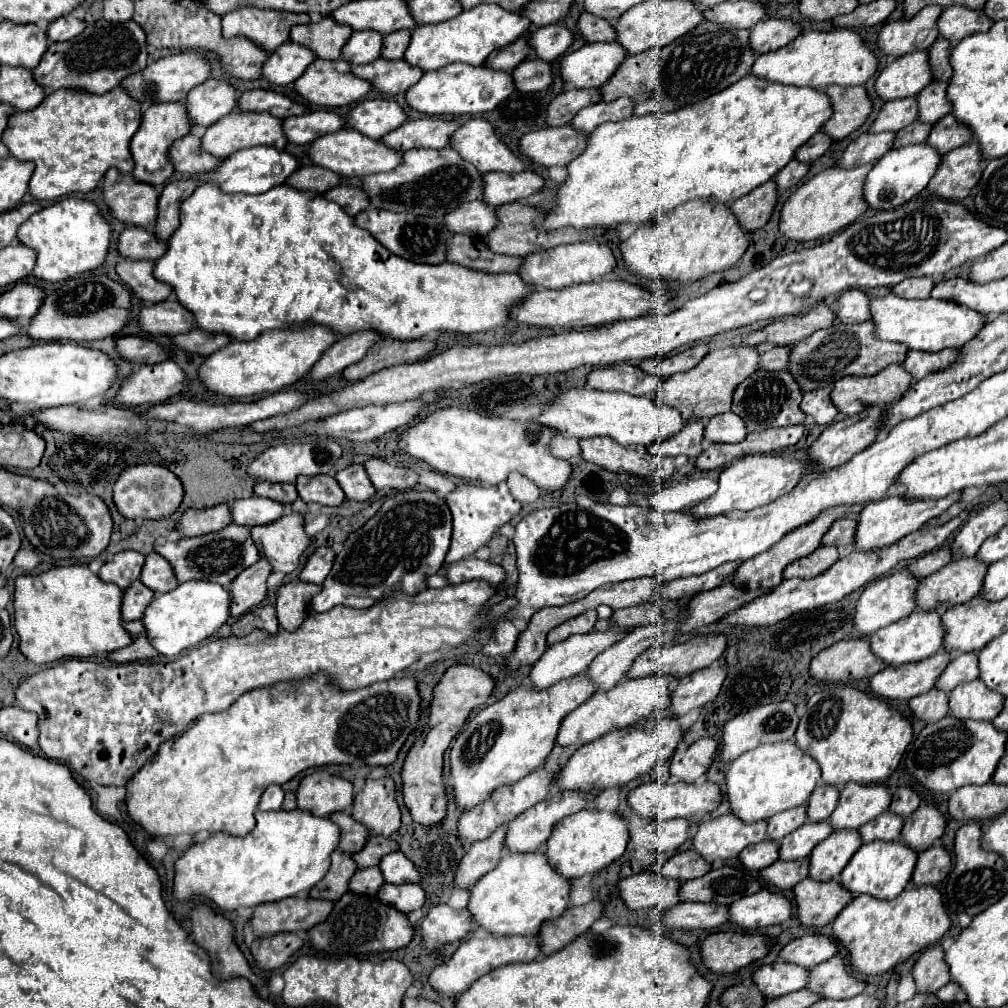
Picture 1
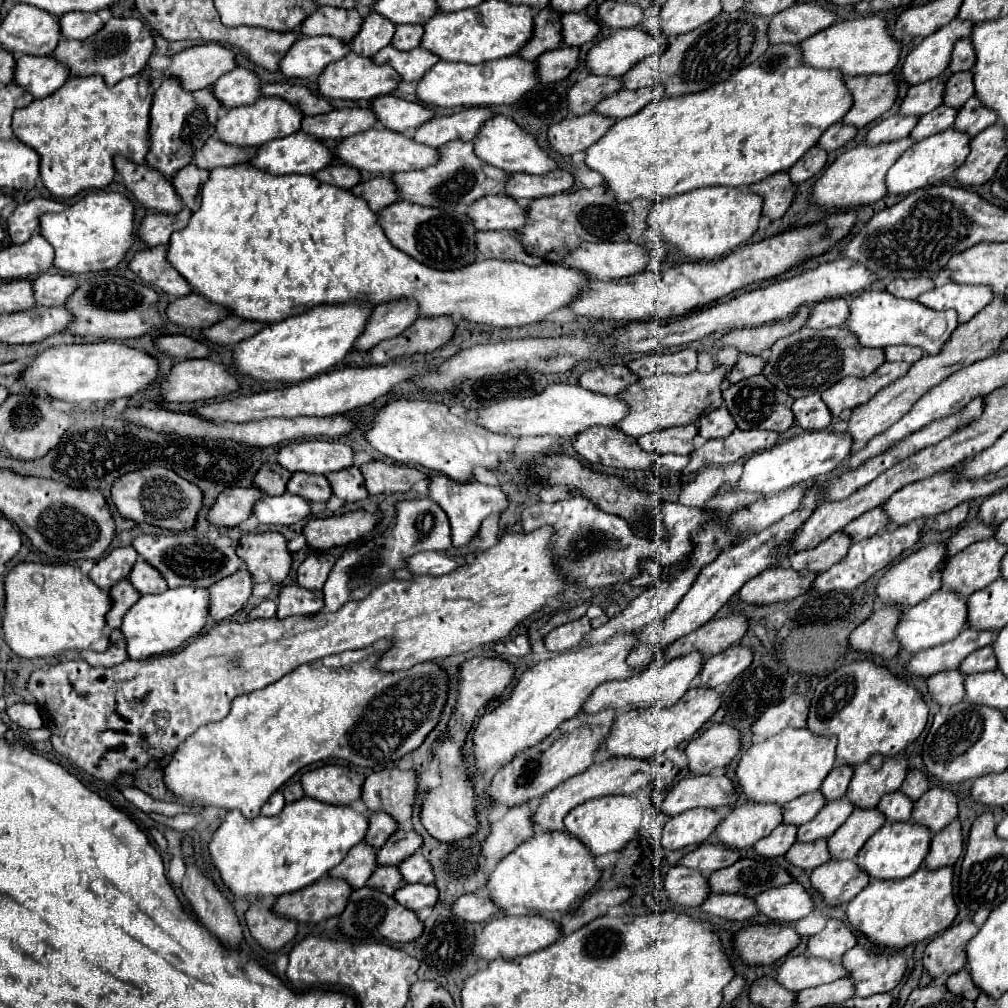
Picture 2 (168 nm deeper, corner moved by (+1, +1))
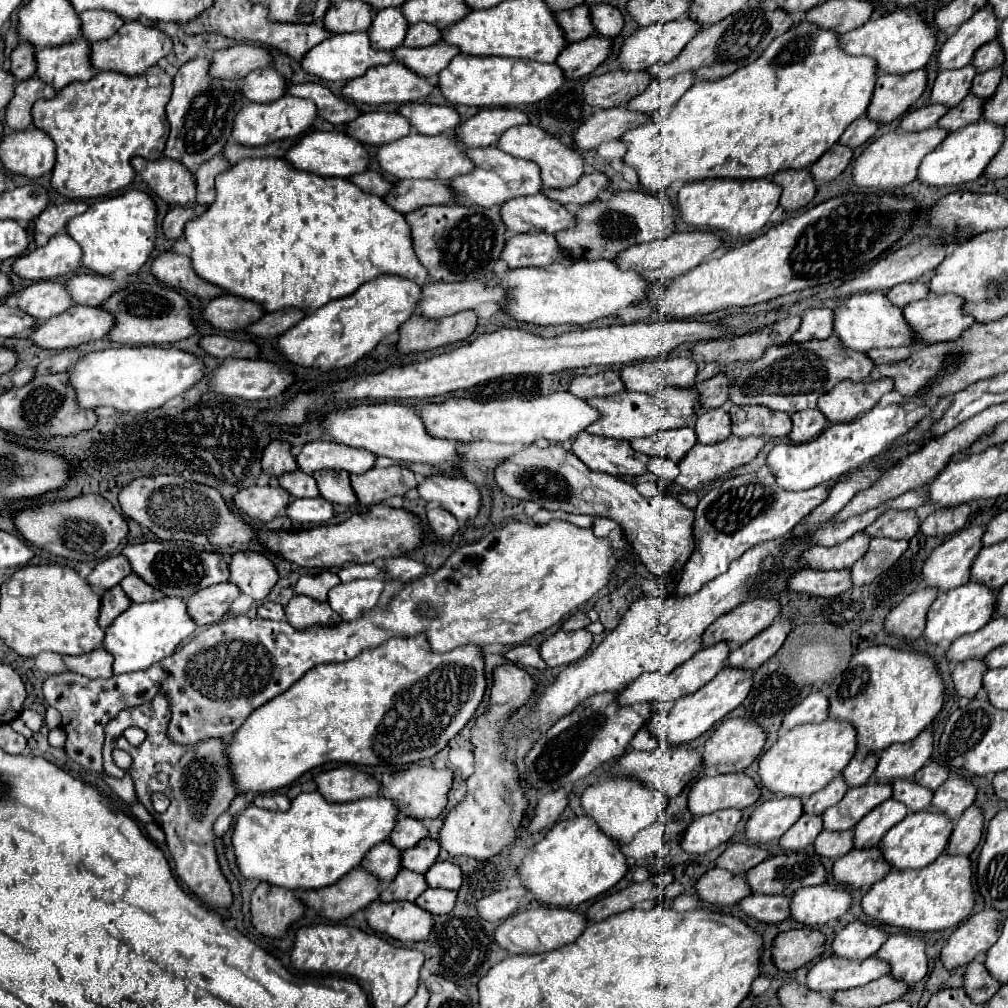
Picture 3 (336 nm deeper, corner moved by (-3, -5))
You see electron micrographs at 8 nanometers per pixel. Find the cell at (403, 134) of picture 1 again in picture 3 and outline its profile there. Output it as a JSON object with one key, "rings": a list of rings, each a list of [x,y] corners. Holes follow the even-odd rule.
{"rings":[[[483,109],[459,123],[453,133],[465,147],[489,147],[497,143],[503,131],[521,123],[529,123],[529,119],[519,109]]]}

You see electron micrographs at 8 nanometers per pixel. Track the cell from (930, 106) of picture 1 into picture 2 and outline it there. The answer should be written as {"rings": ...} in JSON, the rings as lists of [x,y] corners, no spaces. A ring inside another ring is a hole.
{"rings":[[[971,71],[953,73],[947,81],[943,103],[951,107],[961,107],[973,93],[975,93],[975,85],[971,81]]]}

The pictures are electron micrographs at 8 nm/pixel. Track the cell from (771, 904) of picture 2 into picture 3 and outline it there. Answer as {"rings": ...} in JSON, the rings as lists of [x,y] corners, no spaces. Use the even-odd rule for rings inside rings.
{"rings":[[[815,885],[795,891],[789,899],[789,913],[801,925],[825,925],[841,917],[851,905],[851,895],[841,885]]]}

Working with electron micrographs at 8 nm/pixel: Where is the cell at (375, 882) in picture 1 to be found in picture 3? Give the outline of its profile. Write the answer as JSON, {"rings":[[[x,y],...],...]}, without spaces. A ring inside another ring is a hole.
{"rings":[[[401,869],[397,873],[397,877],[383,887],[379,899],[381,901],[401,901],[401,899],[415,901],[425,889],[427,889],[427,883],[425,883],[423,875]]]}

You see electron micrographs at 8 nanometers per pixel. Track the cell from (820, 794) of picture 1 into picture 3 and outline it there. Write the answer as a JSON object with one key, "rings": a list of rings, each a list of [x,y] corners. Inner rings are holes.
{"rings":[[[855,753],[855,757],[843,769],[843,779],[845,779],[847,787],[853,789],[853,787],[865,785],[869,781],[869,777],[871,777],[871,771],[875,771],[875,763],[877,763],[875,755]]]}

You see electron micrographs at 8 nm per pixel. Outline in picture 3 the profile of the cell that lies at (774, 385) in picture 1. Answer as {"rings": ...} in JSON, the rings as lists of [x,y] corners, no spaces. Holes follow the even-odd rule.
{"rings":[[[733,405],[729,409],[729,415],[733,417],[733,435],[737,437],[749,437],[749,435],[761,435],[761,437],[787,437],[791,433],[791,417],[783,411],[771,411],[765,405]]]}

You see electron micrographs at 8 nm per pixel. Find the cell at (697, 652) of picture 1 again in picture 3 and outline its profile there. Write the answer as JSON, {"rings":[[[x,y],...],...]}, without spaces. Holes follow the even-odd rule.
{"rings":[[[753,599],[737,605],[729,613],[713,621],[703,633],[703,647],[725,641],[739,647],[767,629],[779,615],[779,603],[771,599]]]}

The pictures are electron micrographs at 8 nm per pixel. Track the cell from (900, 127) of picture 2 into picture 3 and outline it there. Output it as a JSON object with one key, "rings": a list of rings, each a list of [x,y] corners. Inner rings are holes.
{"rings":[[[927,105],[921,109],[915,109],[911,113],[907,113],[901,121],[899,121],[899,131],[923,131],[929,129],[937,123],[937,119],[941,115],[945,115],[945,107],[943,105]]]}

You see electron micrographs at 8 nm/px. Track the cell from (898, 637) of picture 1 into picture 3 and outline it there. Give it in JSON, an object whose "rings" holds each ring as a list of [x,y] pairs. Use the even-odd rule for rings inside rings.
{"rings":[[[973,581],[967,585],[961,585],[959,589],[939,593],[927,611],[927,623],[923,631],[925,641],[929,645],[939,645],[943,641],[951,643],[965,633],[973,633],[981,629],[991,619],[991,603],[995,603],[995,591]]]}

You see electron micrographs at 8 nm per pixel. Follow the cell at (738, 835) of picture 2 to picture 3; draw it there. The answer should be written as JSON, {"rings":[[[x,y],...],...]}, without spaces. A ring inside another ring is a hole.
{"rings":[[[773,797],[761,803],[745,823],[745,839],[753,845],[765,845],[779,839],[803,815],[803,801]]]}

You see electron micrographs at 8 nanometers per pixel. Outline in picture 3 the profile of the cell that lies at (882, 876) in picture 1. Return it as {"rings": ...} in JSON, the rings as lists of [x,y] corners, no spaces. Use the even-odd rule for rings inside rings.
{"rings":[[[935,811],[909,813],[901,823],[897,823],[887,831],[887,835],[879,843],[879,851],[891,869],[897,869],[897,871],[923,869],[945,851],[951,831],[953,831],[953,821],[941,813],[935,813]]]}

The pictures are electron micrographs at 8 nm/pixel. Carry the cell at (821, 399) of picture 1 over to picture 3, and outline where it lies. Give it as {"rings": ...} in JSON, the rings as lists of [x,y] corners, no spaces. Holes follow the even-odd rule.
{"rings":[[[807,409],[807,411],[797,411],[791,415],[793,419],[793,431],[789,437],[797,443],[805,443],[819,435],[827,427],[827,417],[819,409]]]}

